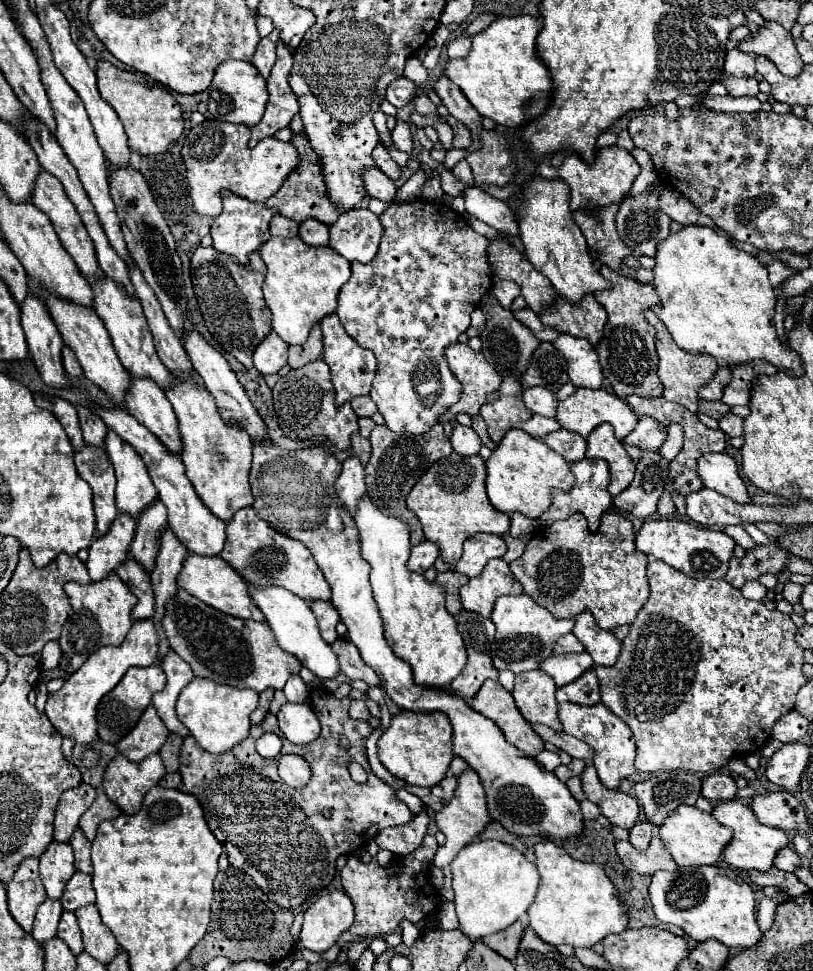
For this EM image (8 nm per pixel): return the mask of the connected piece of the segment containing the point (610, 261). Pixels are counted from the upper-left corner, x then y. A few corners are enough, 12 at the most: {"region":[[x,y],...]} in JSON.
{"region":[[618,205],[574,213],[598,261],[622,273],[632,253],[614,227]]}

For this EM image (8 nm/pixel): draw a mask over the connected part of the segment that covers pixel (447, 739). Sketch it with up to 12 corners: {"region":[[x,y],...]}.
{"region":[[400,711],[378,739],[398,779],[438,785],[452,761],[444,713]]}

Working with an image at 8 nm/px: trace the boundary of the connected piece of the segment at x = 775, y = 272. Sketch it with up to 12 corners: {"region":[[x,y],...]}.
{"region":[[772,261],[766,269],[774,289],[796,273],[792,267]]}

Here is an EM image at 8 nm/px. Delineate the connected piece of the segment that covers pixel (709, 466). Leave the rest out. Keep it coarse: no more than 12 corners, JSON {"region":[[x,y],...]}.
{"region":[[728,453],[698,461],[704,487],[744,505],[746,485]]}

